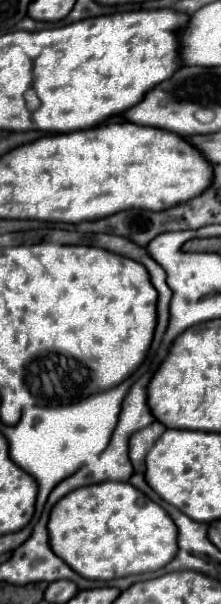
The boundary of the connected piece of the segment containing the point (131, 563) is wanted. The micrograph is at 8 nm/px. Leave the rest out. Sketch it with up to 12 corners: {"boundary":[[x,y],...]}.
{"boundary":[[130,482],[82,486],[50,542],[88,580],[164,568],[170,514]]}

